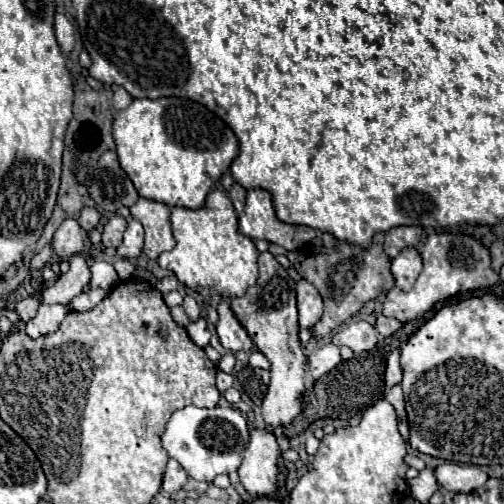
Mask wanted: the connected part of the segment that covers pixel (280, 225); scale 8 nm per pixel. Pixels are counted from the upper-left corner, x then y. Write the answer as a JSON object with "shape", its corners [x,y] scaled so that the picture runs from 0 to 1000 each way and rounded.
{"shape":[[[520,373],[492,377],[488,409],[476,425],[476,460],[500,476],[532,476],[567,496],[591,496],[627,468],[627,456],[611,448],[552,437],[540,413],[540,385]]]}

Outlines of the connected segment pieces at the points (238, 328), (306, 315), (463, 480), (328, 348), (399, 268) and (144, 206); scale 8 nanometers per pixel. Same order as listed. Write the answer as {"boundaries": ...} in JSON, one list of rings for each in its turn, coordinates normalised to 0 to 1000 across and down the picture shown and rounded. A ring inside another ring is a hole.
{"boundaries":[[[[440,595],[433,603],[433,643],[429,643],[429,655],[433,655],[433,667],[437,667],[437,679],[448,694],[456,698],[472,698],[472,694],[500,694],[500,675],[496,667],[488,663],[484,647],[472,639],[472,631],[464,627],[464,619],[456,615],[456,599],[452,595]]],[[[595,556],[587,563],[587,583],[591,583],[591,643],[595,651],[619,651],[639,631],[643,619],[639,587],[611,556]]],[[[873,921],[865,925],[861,940],[865,940],[869,960],[893,976],[937,976],[968,952],[964,933],[952,925]]],[[[659,679],[631,687],[611,702],[611,722],[607,722],[607,746],[619,754],[631,754],[635,746],[651,742],[659,730],[667,730],[679,718],[675,690],[663,687]]],[[[802,492],[794,500],[794,508],[778,516],[778,536],[774,540],[786,556],[786,567],[798,579],[810,579],[810,575],[817,575],[833,536],[837,536],[837,512],[825,500],[825,492]]],[[[278,393],[266,409],[258,409],[258,425],[290,456],[286,504],[294,512],[313,512],[321,500],[345,492],[349,480],[337,456],[337,409]]]]}

